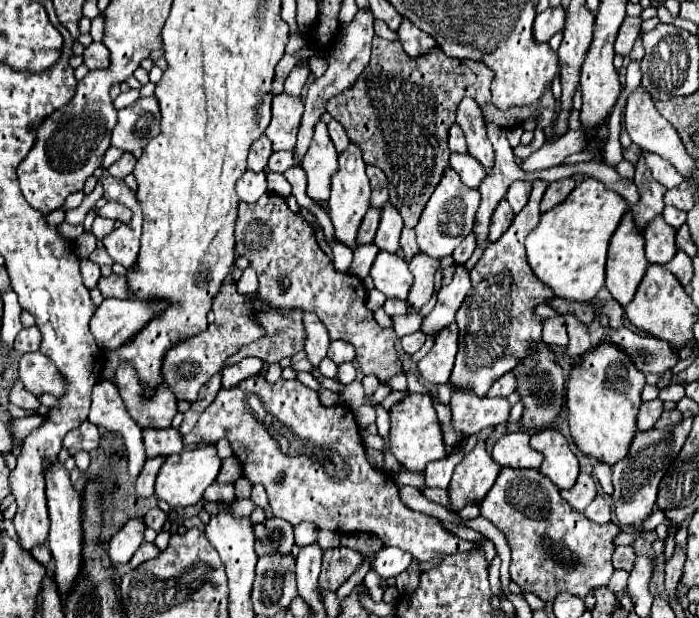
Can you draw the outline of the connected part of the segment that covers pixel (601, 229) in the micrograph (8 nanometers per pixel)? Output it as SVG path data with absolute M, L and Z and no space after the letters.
M588 177L566 201L542 213L538 227L526 237L528 263L536 277L546 283L556 297L572 301L590 301L604 287L604 267L610 237L620 225L628 203L602 181Z

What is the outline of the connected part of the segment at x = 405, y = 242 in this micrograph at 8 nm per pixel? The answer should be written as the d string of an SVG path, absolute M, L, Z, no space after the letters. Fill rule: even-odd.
M404 227L404 229L402 229L400 247L402 247L402 251L406 253L406 257L408 257L408 259L412 259L412 257L420 251L420 249L418 249L418 245L416 245L416 233L414 233L414 229L408 229L408 227Z

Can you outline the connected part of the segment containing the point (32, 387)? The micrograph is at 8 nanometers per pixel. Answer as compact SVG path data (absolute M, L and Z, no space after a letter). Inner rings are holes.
M26 353L20 359L20 381L34 395L50 393L56 399L64 395L64 377L42 353Z

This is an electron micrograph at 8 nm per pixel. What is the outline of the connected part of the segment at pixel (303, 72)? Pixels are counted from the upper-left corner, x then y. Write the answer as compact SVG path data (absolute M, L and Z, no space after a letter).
M296 65L290 71L290 75L288 75L286 83L284 83L284 91L292 93L292 95L300 95L304 85L306 85L306 81L308 81L308 75L310 75L310 67L308 65Z

